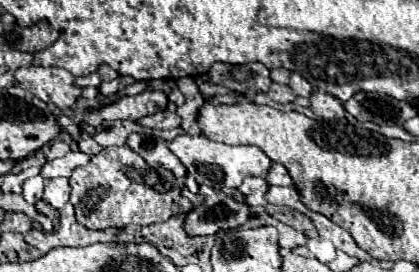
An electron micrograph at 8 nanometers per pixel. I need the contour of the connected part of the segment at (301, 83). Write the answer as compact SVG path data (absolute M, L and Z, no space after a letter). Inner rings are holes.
M291 74L289 86L291 86L291 90L293 90L297 96L305 96L305 98L309 98L311 92L313 92L311 84L309 84L305 78L301 78L299 74Z

